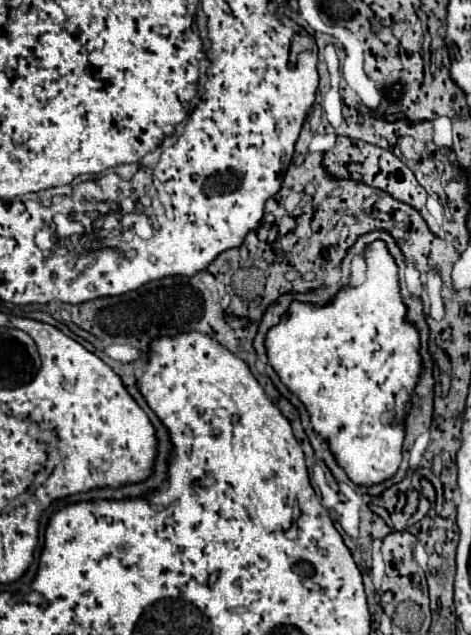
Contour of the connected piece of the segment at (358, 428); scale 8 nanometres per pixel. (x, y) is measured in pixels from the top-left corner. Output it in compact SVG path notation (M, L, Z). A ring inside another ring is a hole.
M373 241L365 247L367 279L359 287L341 287L331 303L313 305L293 301L281 321L265 335L269 365L279 375L281 383L299 397L305 405L315 433L319 433L339 467L355 485L377 485L391 479L401 463L401 447L405 437L405 415L395 413L395 397L401 389L413 393L423 371L419 355L419 331L407 321L407 305L401 299L397 265L385 241Z

